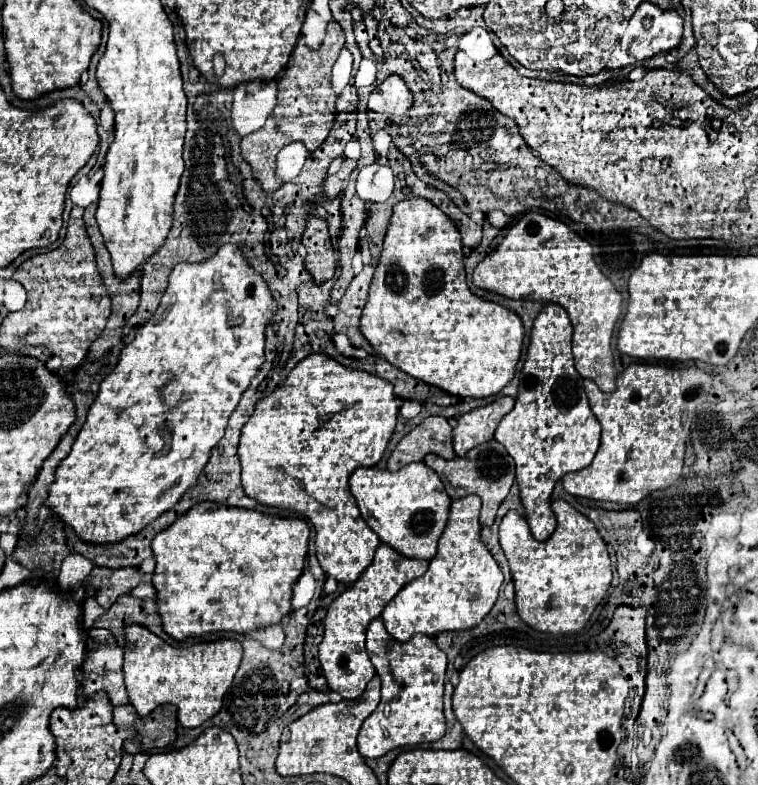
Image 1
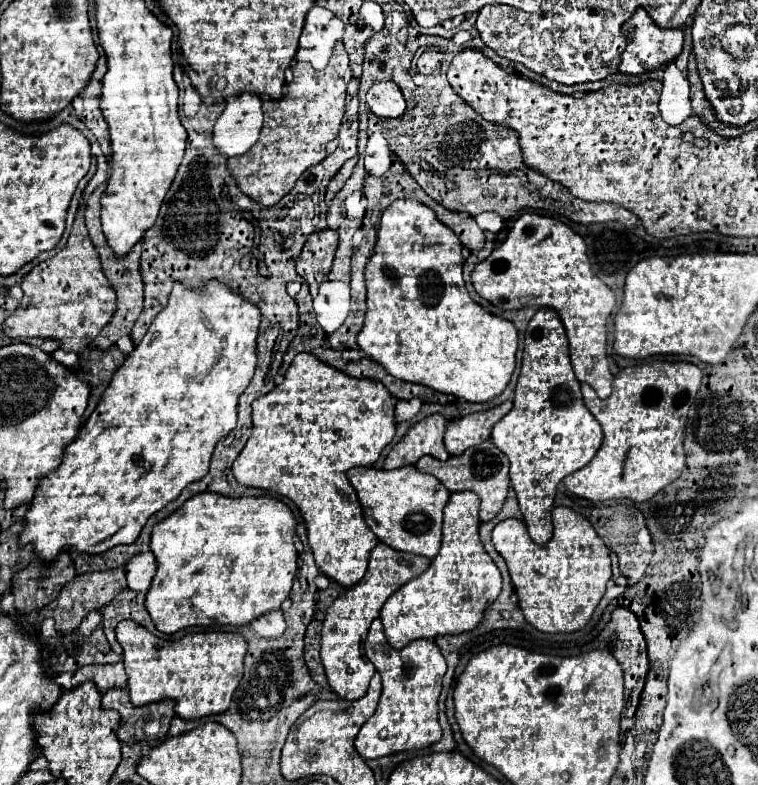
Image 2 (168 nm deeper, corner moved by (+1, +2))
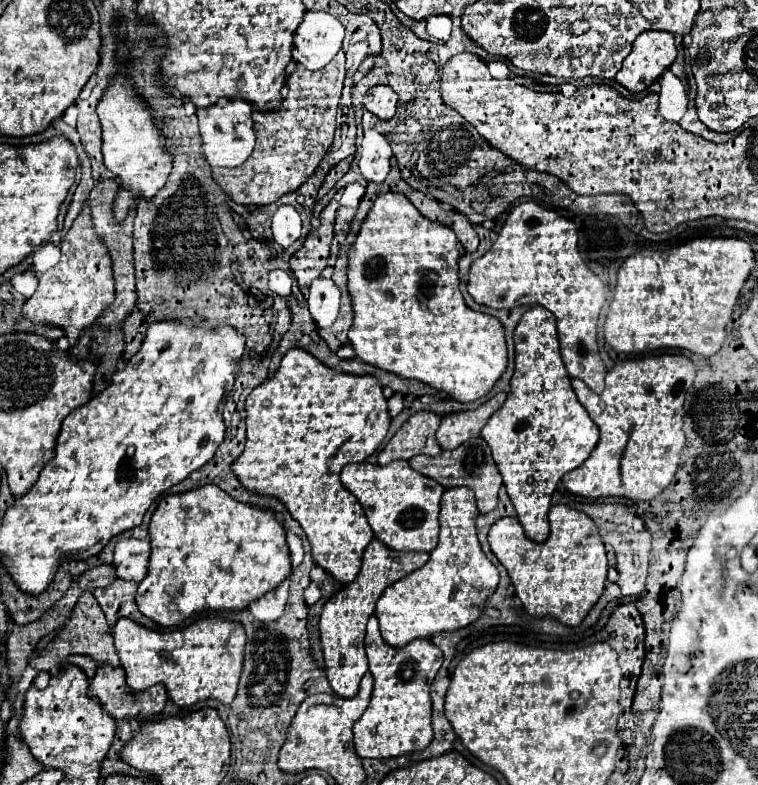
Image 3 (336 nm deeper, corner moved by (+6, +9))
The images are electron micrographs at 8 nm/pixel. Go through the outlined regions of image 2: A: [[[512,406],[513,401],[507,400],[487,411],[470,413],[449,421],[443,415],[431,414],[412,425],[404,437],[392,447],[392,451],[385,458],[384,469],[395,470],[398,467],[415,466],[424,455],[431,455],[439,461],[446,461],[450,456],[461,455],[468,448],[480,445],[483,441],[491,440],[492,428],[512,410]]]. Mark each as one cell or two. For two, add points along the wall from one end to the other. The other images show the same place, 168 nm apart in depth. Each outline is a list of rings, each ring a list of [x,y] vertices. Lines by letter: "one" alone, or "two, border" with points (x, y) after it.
A: two, border (448, 421), (443, 435), (443, 445), (450, 455)

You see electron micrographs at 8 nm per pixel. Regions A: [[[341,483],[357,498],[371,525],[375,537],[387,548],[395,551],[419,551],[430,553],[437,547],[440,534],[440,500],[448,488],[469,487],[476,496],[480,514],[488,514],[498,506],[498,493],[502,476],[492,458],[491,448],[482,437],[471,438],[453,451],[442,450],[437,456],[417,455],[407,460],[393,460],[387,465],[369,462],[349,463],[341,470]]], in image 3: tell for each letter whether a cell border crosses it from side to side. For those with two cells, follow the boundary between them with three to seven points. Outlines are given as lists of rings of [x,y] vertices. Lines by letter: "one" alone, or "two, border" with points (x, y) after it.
A: two, border (409, 461), (408, 463), (417, 471), (427, 477), (431, 477), (445, 489)

